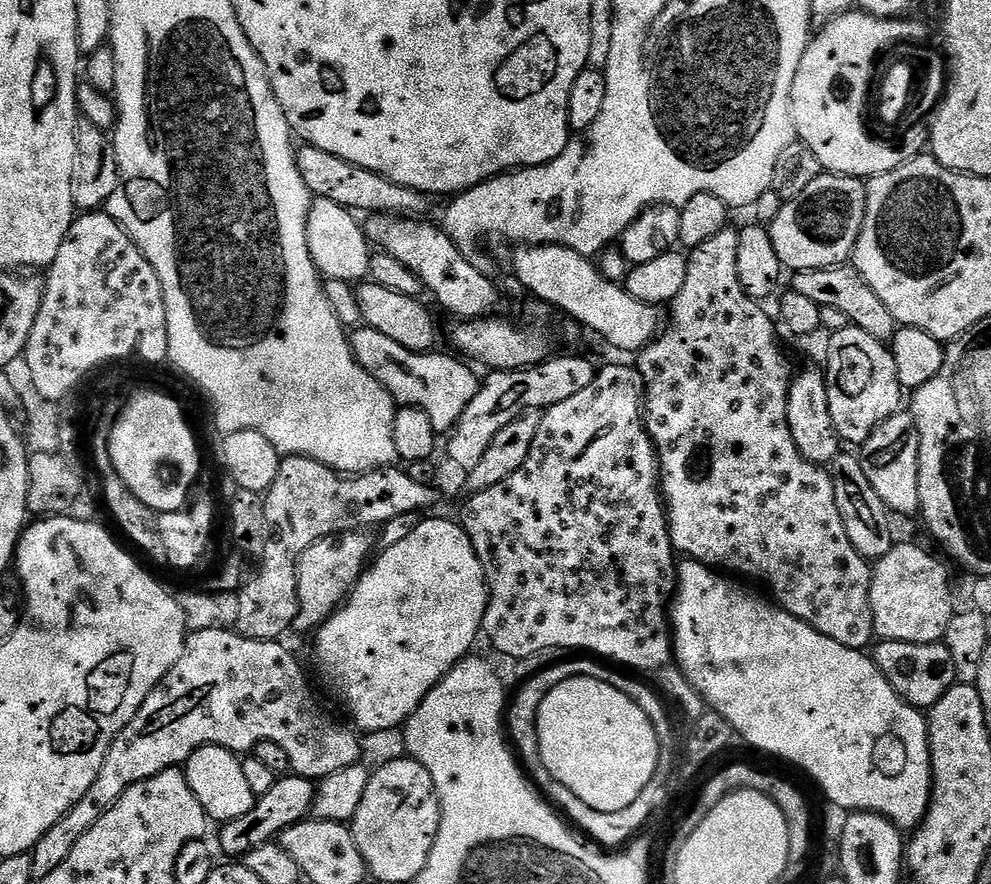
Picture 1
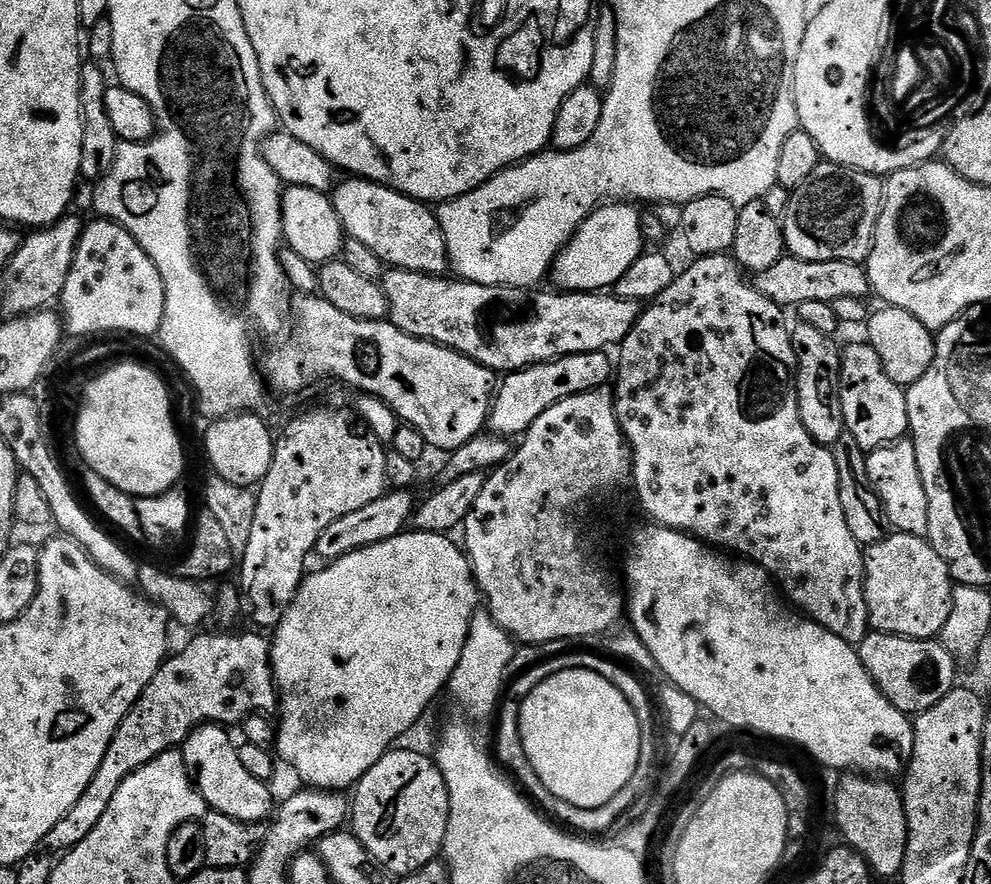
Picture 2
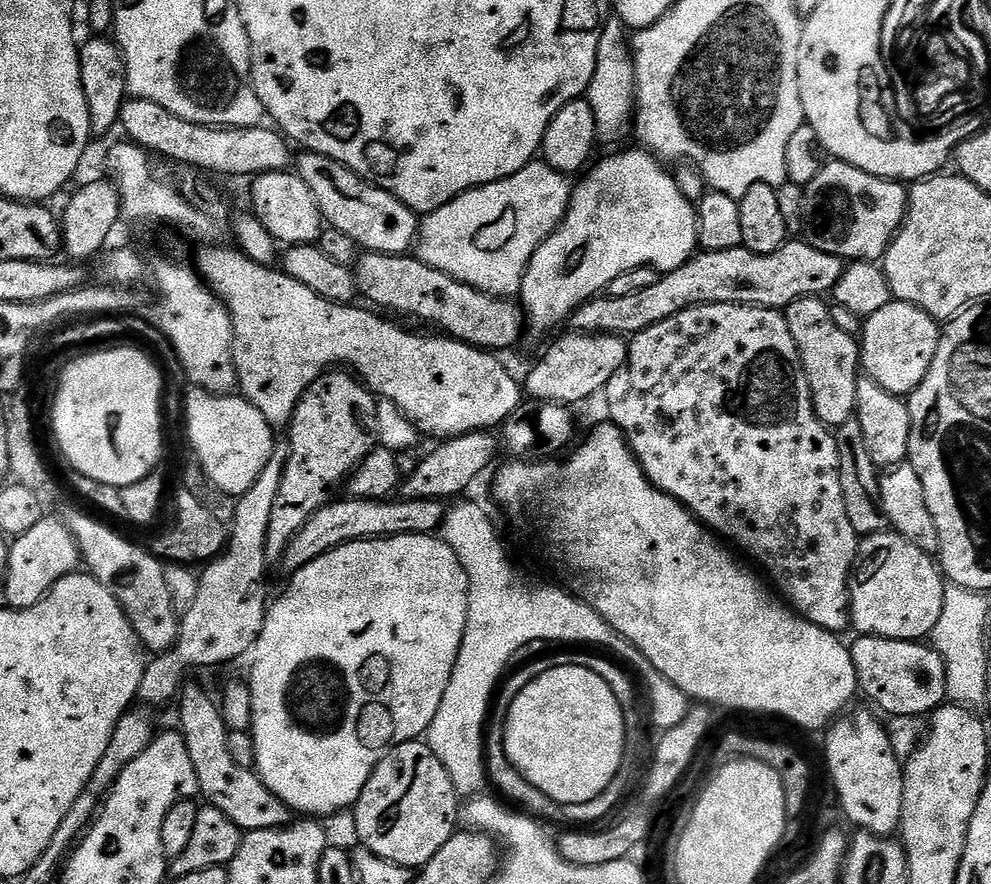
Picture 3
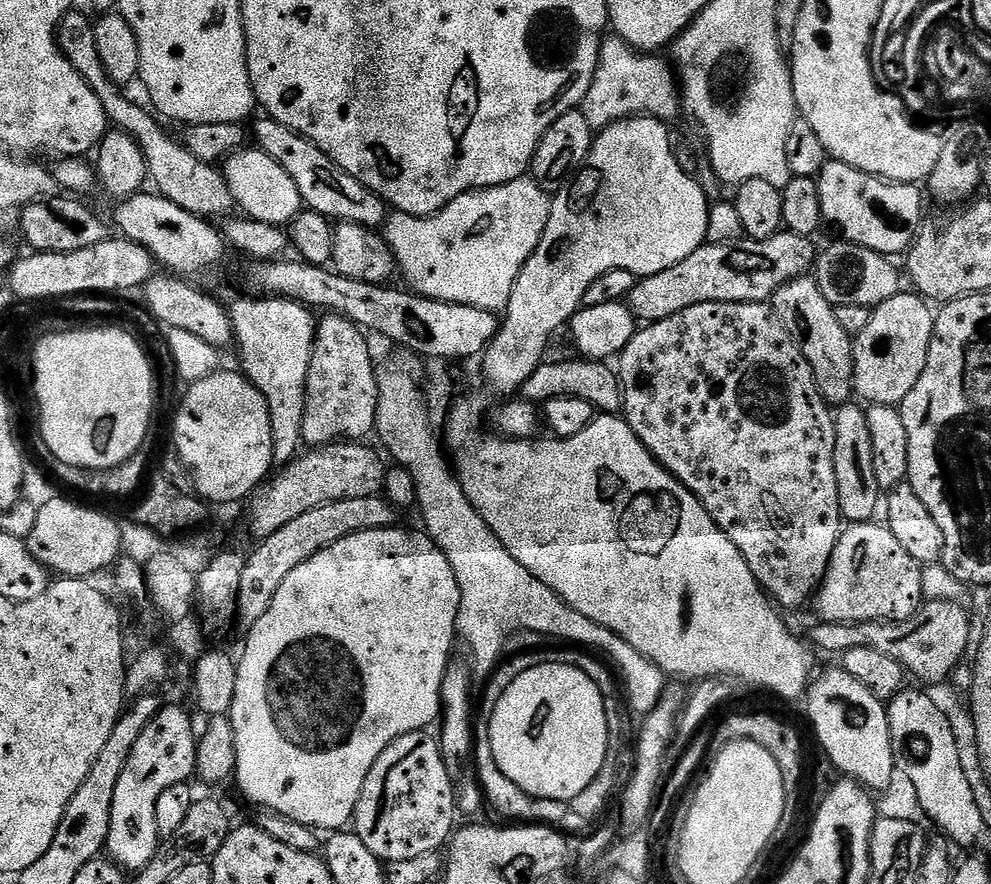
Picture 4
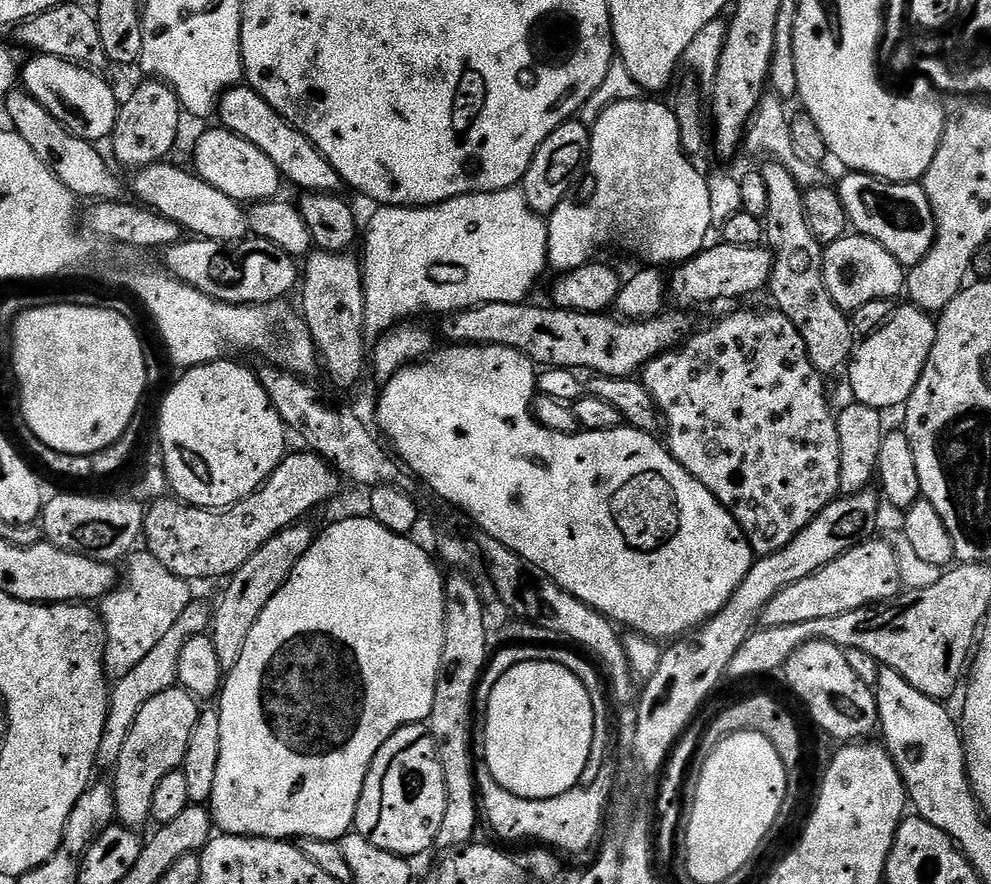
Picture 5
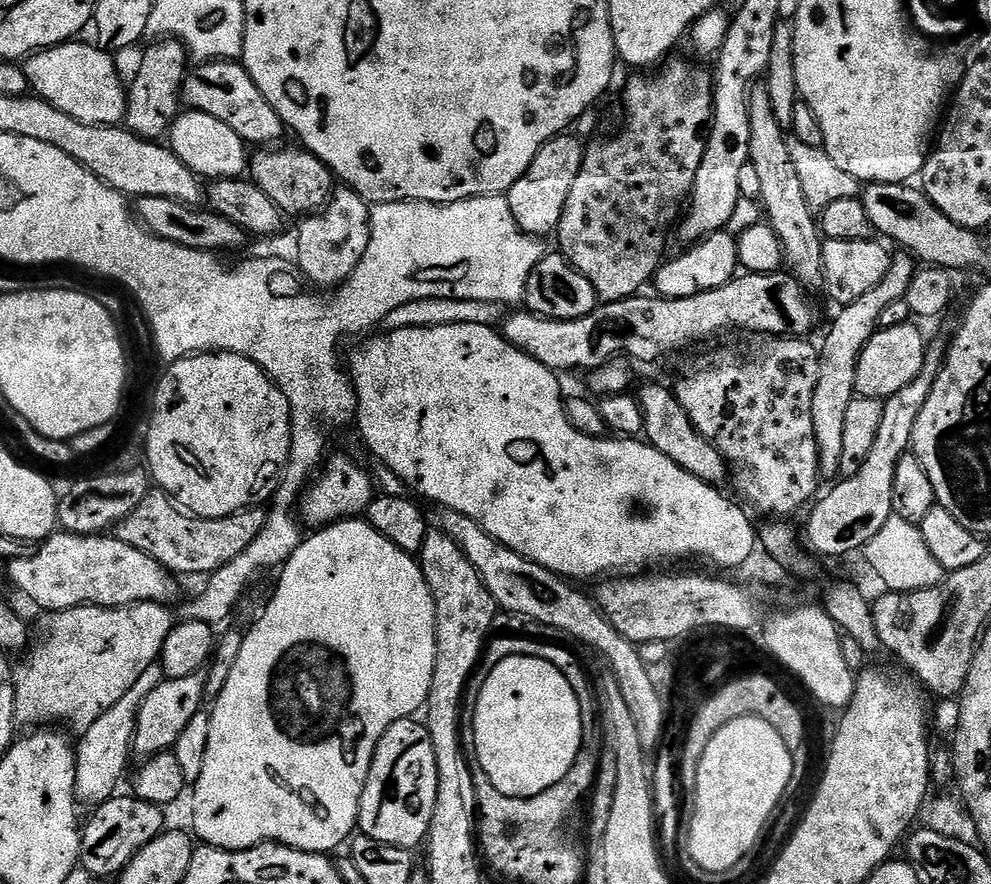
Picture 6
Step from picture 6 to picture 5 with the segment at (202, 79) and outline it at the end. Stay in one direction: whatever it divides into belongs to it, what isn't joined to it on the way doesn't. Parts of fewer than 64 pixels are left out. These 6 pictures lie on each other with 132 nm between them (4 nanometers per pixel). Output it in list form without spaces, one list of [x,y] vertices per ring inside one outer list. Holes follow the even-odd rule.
[[[252,87],[227,88],[218,101],[219,116],[219,123],[228,131],[258,146],[258,150],[262,150],[262,154],[266,154],[266,158],[274,162],[274,166],[287,183],[289,180],[290,183],[297,184],[298,187],[304,188],[300,190],[305,193],[336,194],[341,191],[339,188],[342,188],[342,181],[338,170],[334,170],[328,159],[293,124],[282,119]]]

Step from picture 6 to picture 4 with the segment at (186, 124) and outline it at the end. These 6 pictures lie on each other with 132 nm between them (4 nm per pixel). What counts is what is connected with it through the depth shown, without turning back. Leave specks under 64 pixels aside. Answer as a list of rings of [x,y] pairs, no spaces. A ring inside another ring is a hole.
[[[259,147],[241,148],[239,152],[223,161],[222,171],[230,186],[233,201],[249,220],[288,226],[302,210],[302,201],[298,186],[294,186],[294,178],[290,178],[290,174],[286,174],[286,170],[282,170],[282,166],[278,166],[278,162],[274,162],[270,154],[260,151]]]

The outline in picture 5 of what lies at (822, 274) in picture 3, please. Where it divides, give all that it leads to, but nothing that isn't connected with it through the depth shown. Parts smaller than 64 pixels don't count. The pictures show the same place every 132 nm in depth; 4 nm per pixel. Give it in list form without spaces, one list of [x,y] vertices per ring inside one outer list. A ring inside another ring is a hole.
[[[723,242],[713,243],[704,251],[673,267],[666,292],[673,305],[689,310],[695,304],[708,304],[711,300],[736,300],[739,296],[752,296],[759,288],[767,289],[772,278],[773,255],[767,247],[751,244],[734,246]]]

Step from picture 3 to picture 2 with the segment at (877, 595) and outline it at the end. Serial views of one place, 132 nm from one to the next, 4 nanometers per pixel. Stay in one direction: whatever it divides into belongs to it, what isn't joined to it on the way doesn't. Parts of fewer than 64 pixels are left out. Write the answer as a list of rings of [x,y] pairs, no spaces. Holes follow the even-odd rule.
[[[896,532],[895,534],[885,536],[884,539],[879,540],[876,544],[867,545],[864,553],[864,597],[866,598],[866,606],[868,607],[868,623],[877,632],[889,632],[895,636],[909,636],[915,640],[931,640],[939,637],[940,631],[946,626],[946,618],[950,618],[953,587],[954,581],[952,575],[948,573],[946,562],[942,562],[942,558],[938,558],[938,554],[925,537],[911,536],[905,532]]]

